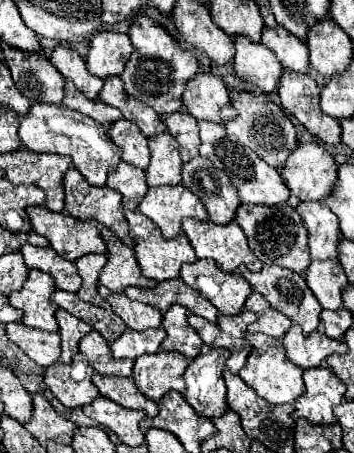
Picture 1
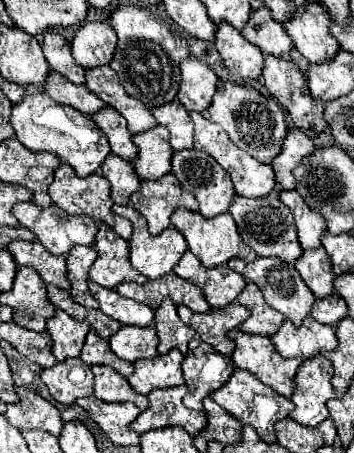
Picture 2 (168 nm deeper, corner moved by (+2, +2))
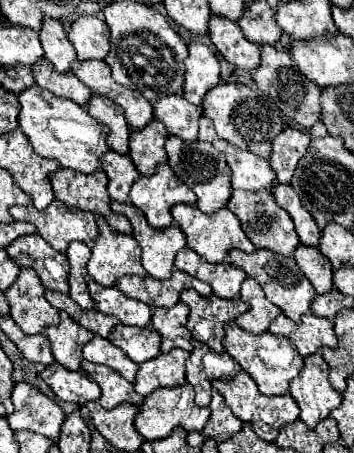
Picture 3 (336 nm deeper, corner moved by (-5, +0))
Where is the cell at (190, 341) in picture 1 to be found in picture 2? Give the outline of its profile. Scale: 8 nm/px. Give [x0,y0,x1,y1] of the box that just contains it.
[153,299,195,353]

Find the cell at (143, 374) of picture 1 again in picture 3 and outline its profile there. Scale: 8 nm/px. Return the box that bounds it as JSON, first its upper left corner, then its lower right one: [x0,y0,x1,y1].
[134,349,190,395]

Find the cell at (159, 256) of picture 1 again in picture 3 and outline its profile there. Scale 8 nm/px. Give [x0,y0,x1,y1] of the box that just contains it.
[110,203,186,279]

